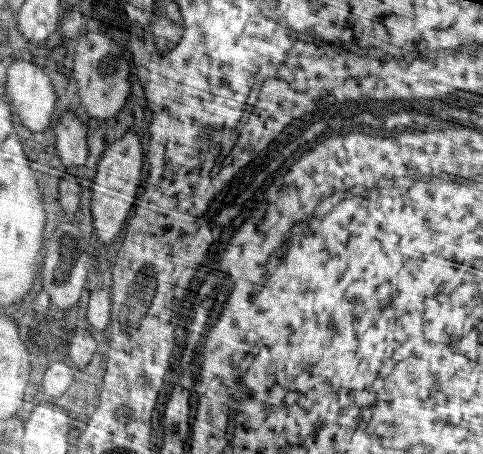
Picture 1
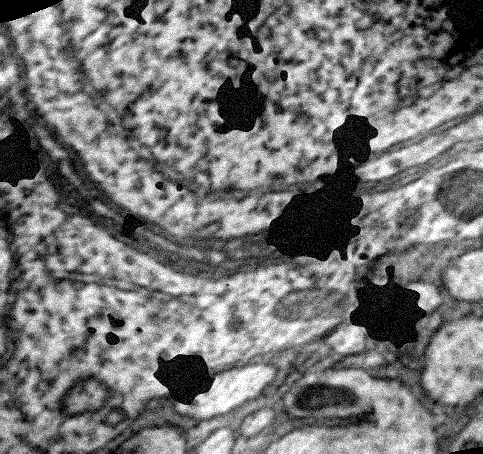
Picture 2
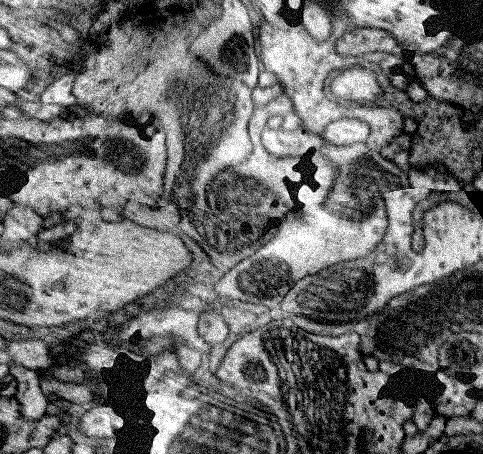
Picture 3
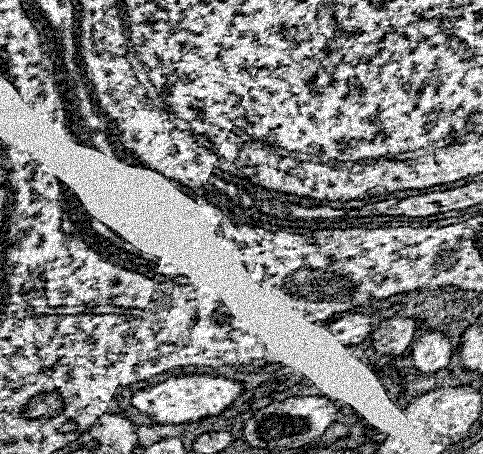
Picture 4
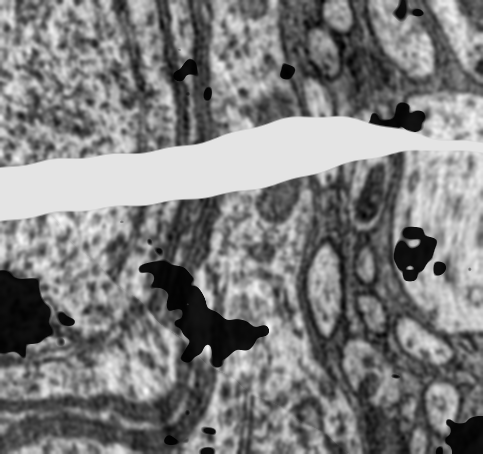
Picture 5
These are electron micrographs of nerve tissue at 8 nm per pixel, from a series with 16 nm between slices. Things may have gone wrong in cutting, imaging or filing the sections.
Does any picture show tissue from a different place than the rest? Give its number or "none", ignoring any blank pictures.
3

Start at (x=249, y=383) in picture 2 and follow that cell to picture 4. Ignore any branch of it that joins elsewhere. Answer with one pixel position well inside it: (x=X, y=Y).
(x=189, y=399)

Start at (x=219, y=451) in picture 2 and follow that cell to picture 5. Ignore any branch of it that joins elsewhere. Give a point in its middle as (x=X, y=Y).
(x=375, y=317)

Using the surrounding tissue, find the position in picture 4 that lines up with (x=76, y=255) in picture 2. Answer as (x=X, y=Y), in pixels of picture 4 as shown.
(x=61, y=289)

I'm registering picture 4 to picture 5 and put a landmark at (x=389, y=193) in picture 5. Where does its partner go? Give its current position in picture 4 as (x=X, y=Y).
(x=273, y=447)

